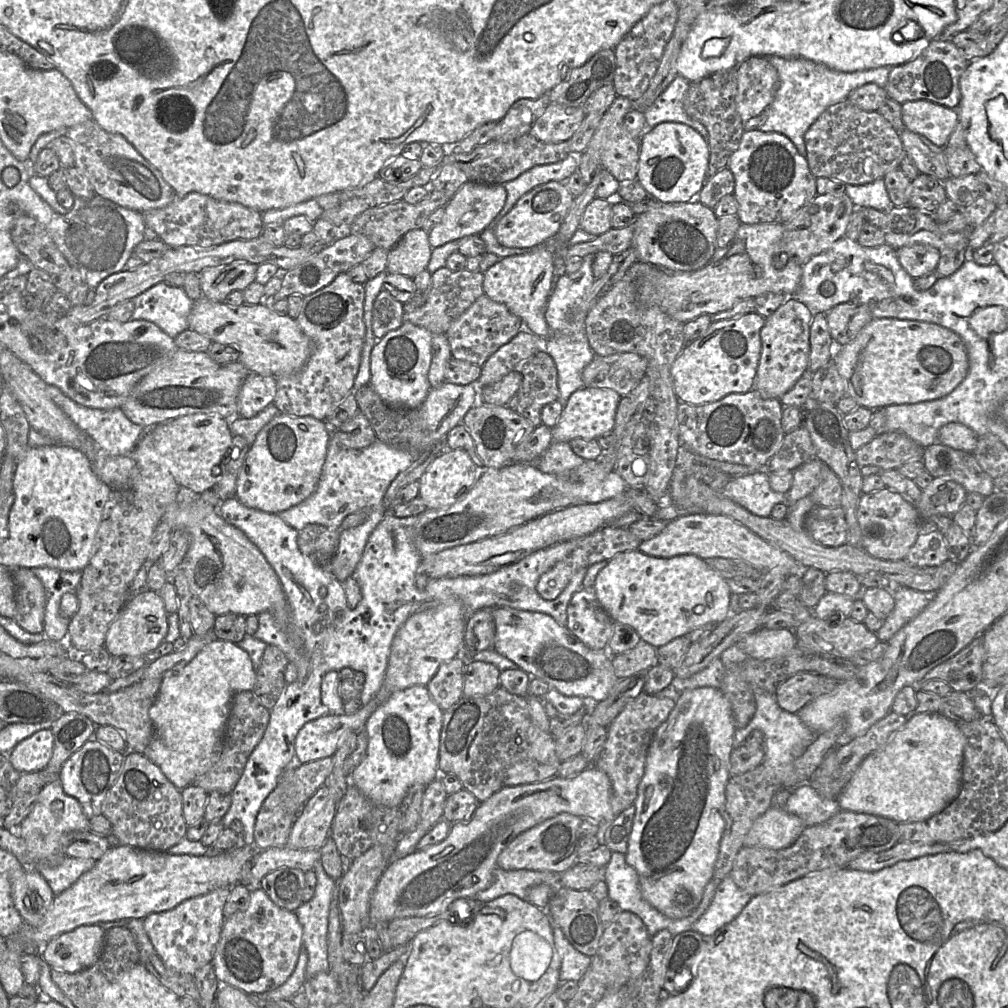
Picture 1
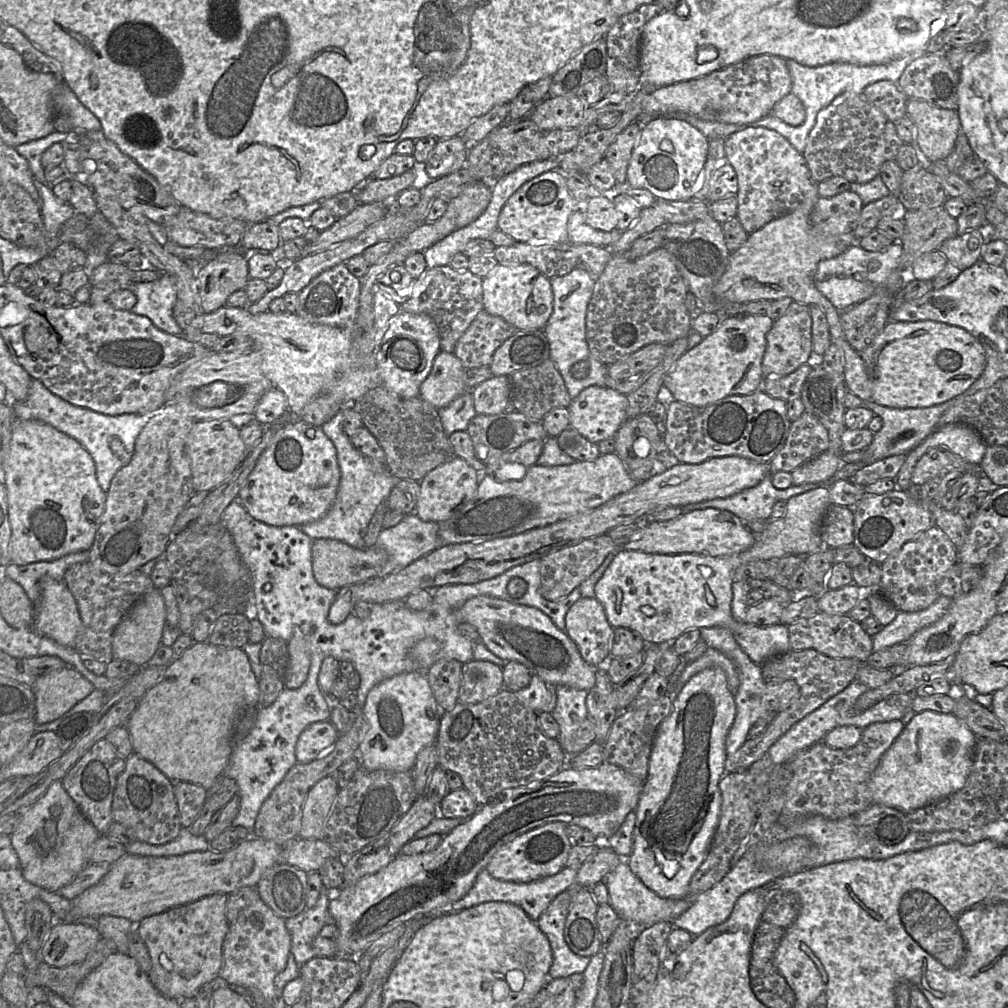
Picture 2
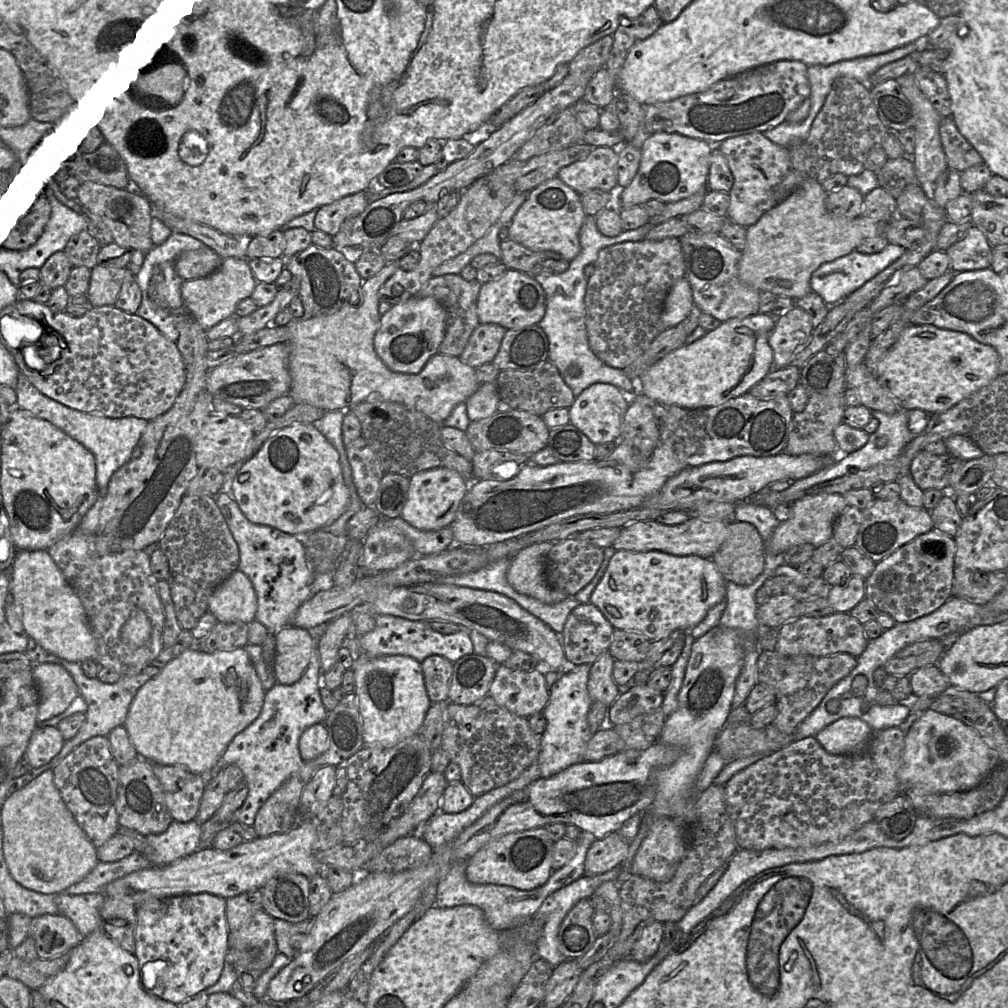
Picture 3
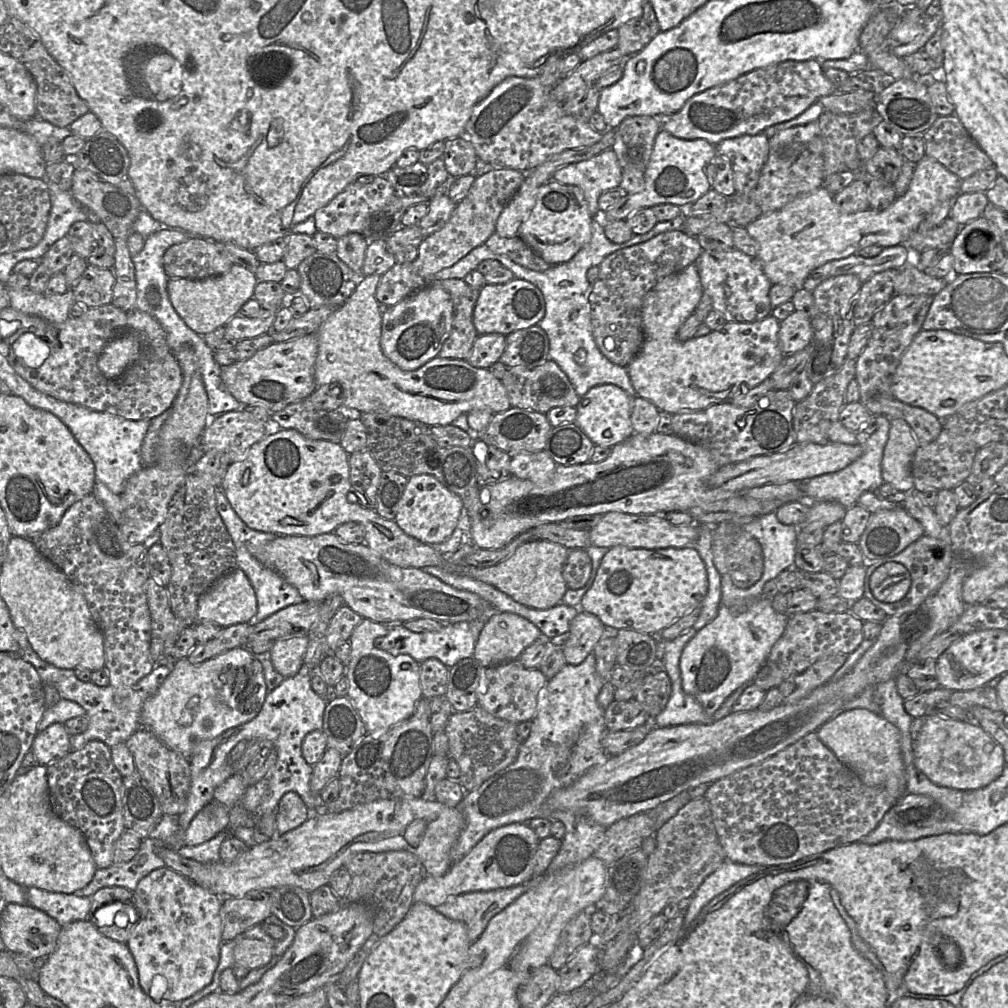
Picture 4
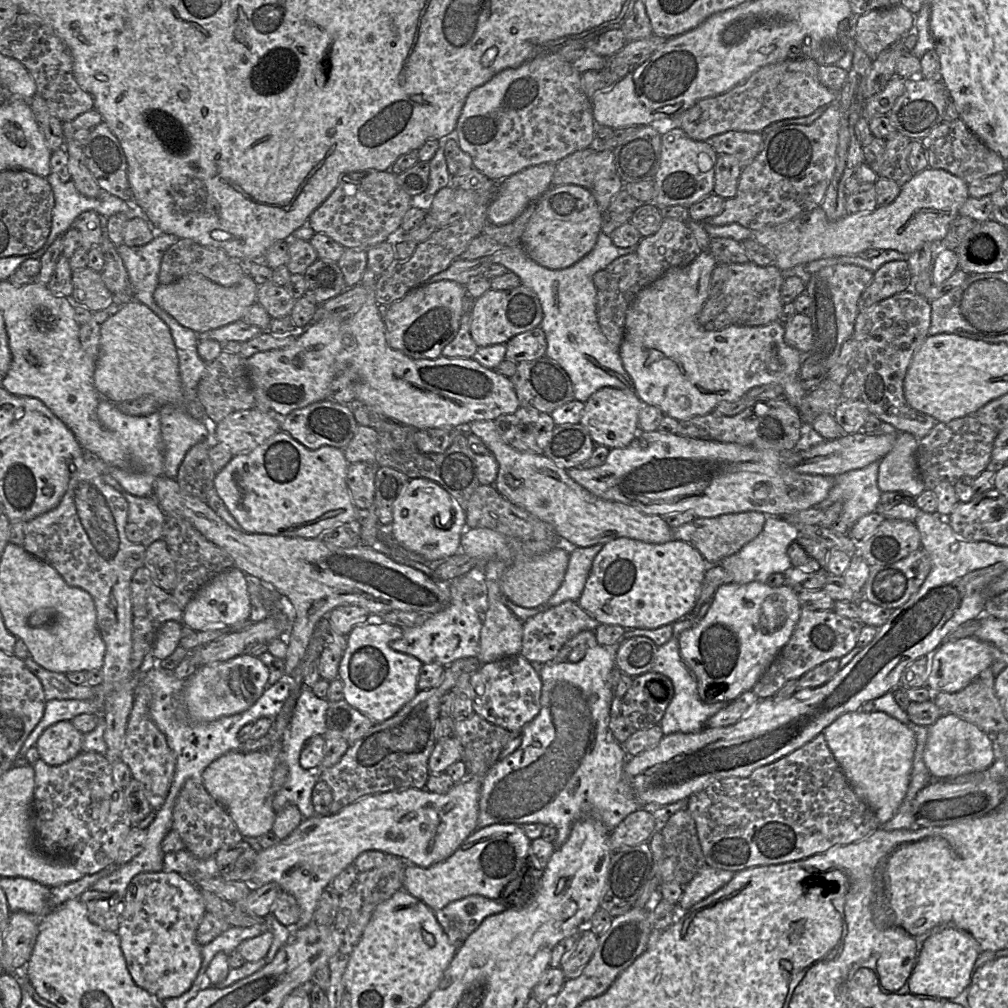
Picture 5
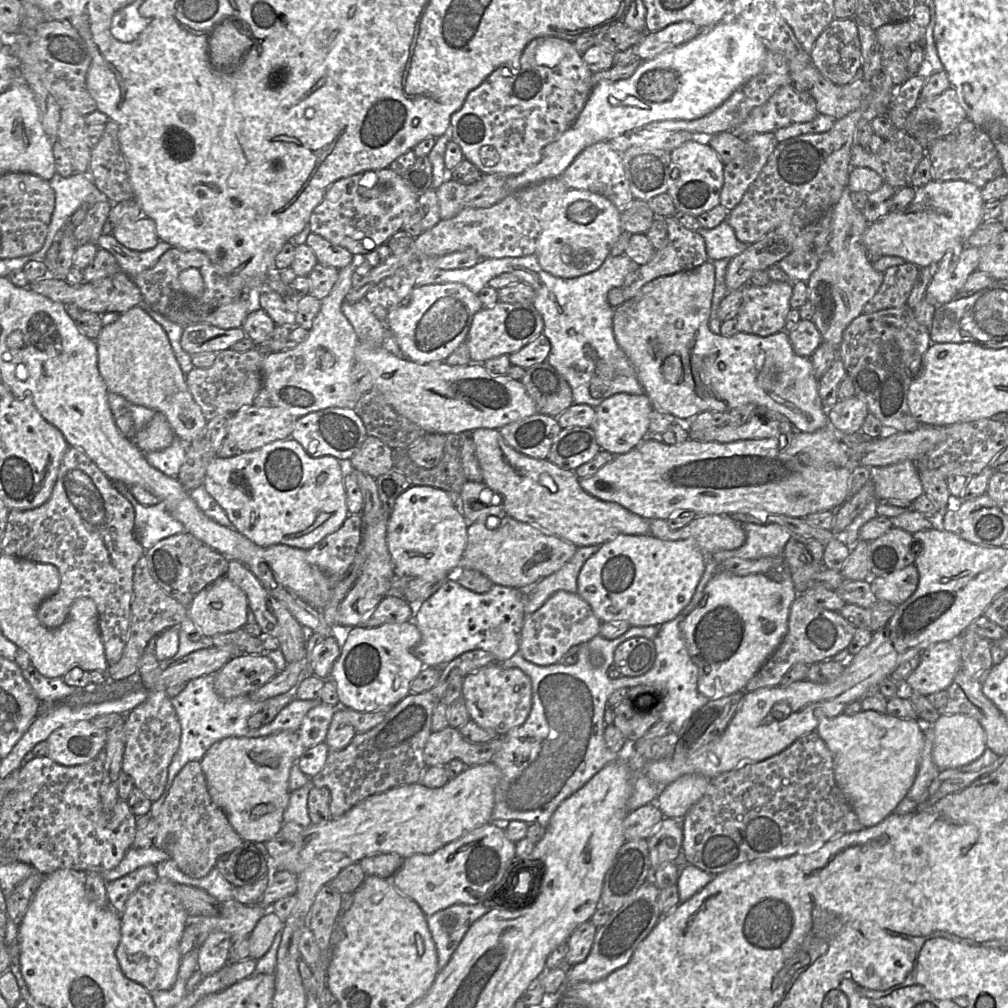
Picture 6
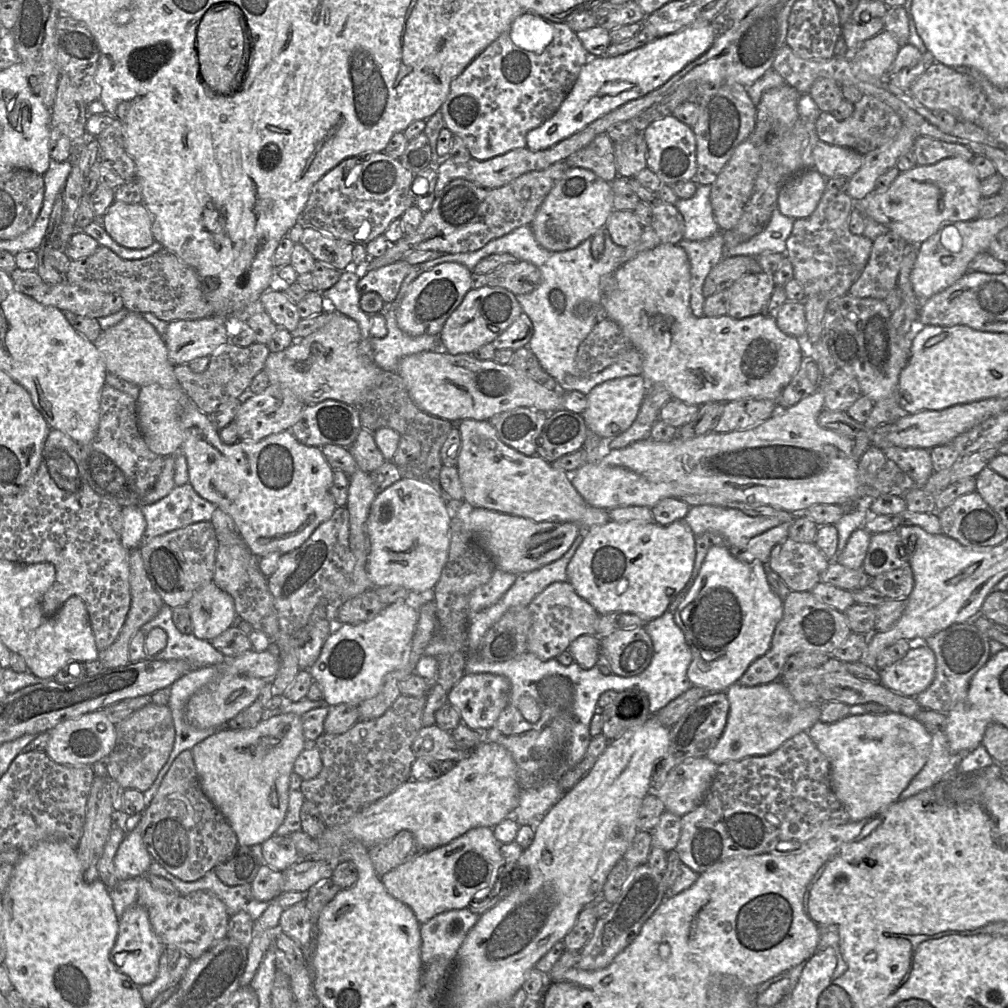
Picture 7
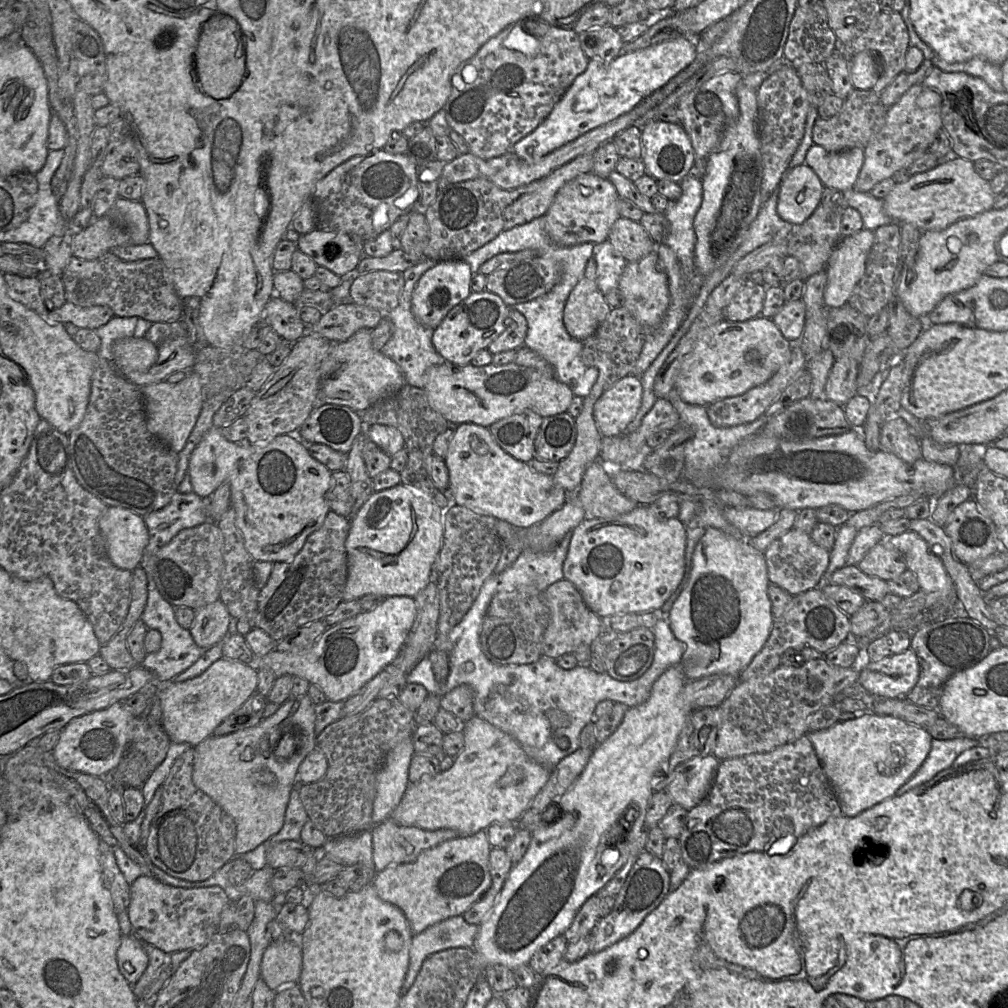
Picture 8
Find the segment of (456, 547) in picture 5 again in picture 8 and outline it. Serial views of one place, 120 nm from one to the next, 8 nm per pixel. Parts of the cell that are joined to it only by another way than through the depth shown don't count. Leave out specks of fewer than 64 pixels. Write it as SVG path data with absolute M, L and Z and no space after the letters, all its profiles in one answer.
M402 483L374 492L350 519L350 529L345 541L348 573L343 601L358 600L368 594L414 598L432 579L432 566L442 547L443 515L444 510L429 497Z

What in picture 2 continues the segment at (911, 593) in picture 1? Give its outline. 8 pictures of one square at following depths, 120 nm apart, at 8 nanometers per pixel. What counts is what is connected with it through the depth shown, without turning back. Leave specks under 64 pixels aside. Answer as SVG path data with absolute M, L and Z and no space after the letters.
M939 595L937 600L926 609L917 612L898 611L895 619L872 636L873 651L907 642L922 628L936 623L947 611L952 599Z

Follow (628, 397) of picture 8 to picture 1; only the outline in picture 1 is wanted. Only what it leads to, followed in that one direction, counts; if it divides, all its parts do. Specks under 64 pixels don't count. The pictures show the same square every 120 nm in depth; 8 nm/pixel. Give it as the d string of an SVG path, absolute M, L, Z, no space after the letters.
M578 389L570 396L557 424L552 428L553 441L569 443L575 438L592 440L612 433L621 398L622 396L610 389Z

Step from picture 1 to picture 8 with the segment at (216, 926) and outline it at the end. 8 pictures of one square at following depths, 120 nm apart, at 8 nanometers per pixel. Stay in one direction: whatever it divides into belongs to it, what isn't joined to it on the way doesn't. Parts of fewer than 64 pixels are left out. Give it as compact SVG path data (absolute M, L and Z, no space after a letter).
M124 935L117 950L118 968L124 978L132 986L146 970L149 959L143 944L135 935Z

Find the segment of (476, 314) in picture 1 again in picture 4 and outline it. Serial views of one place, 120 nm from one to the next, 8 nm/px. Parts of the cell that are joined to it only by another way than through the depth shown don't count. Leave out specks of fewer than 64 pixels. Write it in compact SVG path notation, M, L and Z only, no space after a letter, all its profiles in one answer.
M499 333L478 335L467 362L477 368L488 369L498 362L506 347L506 336Z

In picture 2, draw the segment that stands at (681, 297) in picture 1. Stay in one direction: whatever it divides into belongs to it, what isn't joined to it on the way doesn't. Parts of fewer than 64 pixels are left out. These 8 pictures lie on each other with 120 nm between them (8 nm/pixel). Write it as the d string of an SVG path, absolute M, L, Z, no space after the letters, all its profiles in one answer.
M808 197L794 211L775 218L750 233L745 243L731 253L725 272L713 287L713 294L721 302L734 304L787 297L806 306L817 305L826 316L831 343L838 345L843 352L846 390L863 402L872 402L864 361L845 338L840 323L840 311L816 288L814 283L814 274L821 260L833 258L856 243L852 232L824 235L813 229L810 214L819 197Z

